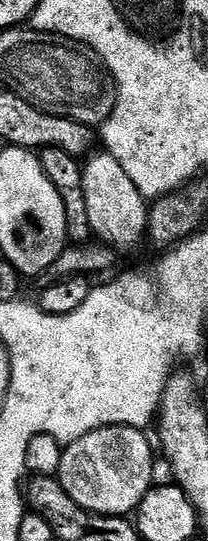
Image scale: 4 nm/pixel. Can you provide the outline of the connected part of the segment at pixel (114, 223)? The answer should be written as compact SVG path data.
M96 151L83 162L81 183L86 199L89 227L99 240L123 251L145 240L148 231L146 199L138 191L134 179L122 171L122 163L106 151Z

